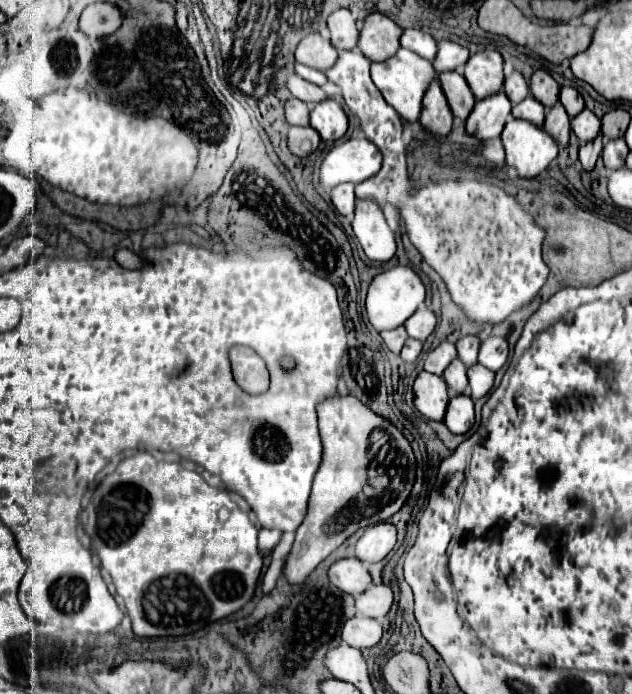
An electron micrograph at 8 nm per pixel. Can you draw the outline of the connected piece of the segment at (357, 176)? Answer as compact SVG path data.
M345 140L325 156L321 164L321 184L327 188L343 182L359 184L379 172L381 160L383 156L371 140Z

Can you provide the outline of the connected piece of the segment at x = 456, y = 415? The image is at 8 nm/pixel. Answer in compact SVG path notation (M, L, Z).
M457 394L449 400L445 420L447 428L453 434L465 434L473 422L475 422L475 412L473 412L473 400L467 394Z

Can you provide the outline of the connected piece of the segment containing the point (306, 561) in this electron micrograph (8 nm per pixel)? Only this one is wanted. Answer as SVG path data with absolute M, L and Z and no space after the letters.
M337 394L335 398L317 404L317 416L323 440L323 462L315 474L309 498L309 512L297 530L291 554L283 570L285 578L291 584L301 584L315 570L315 566L323 562L333 550L337 550L355 530L391 518L405 504L411 492L409 482L403 482L399 492L391 496L391 504L385 506L375 506L369 498L363 496L369 468L369 436L375 428L383 428L385 420L377 416L371 408L367 408L359 398L351 394Z

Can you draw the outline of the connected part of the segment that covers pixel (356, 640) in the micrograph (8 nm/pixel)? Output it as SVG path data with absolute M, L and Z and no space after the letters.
M349 618L343 626L343 642L353 648L371 648L383 636L383 628L379 620L373 618Z

